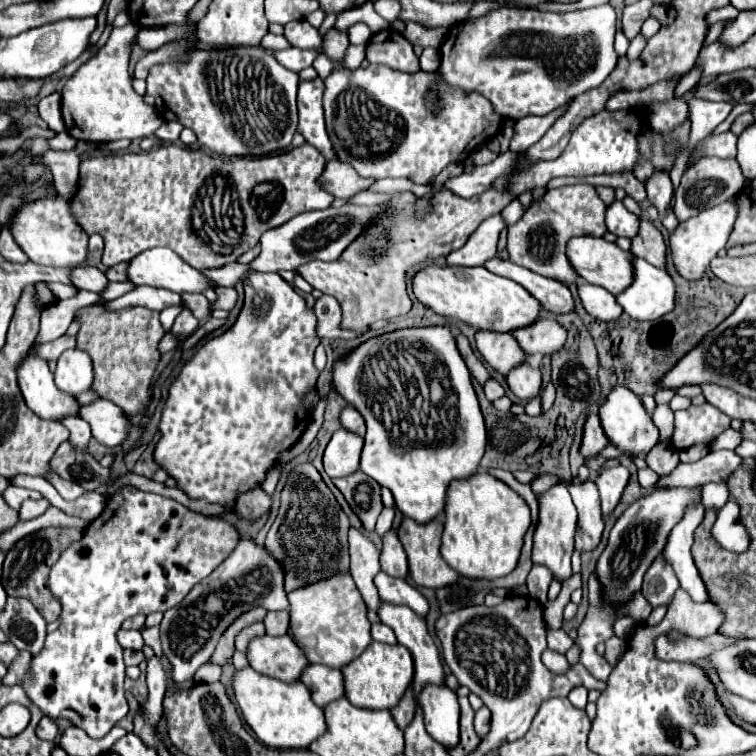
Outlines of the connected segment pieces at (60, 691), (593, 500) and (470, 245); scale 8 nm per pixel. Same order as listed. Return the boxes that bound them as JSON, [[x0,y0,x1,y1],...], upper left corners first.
[[22,485,240,737],[568,481,604,551],[446,215,504,267]]

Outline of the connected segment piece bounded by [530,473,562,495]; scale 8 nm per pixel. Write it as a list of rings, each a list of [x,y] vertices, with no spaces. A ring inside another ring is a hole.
[[[542,473],[542,475],[538,475],[532,483],[530,483],[530,487],[532,487],[532,491],[536,493],[536,495],[540,495],[540,493],[546,493],[552,485],[558,485],[562,479],[560,477],[556,477],[554,473]]]

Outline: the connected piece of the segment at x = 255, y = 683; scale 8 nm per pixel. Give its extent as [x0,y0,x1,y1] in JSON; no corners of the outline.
[234,667,328,749]

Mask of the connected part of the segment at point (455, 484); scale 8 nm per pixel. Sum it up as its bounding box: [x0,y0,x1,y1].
[442,471,530,581]

